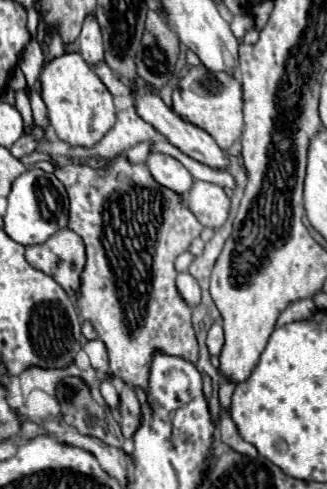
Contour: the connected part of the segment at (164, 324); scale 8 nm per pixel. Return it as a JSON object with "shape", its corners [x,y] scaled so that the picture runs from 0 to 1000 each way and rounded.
{"shape":[[[376,315],[352,319],[339,335],[309,344],[278,344],[266,335],[199,335],[193,344],[168,344],[168,356],[211,397],[211,466],[260,495],[266,536],[248,556],[248,585],[229,601],[229,626],[321,699],[339,761],[394,789],[425,789],[443,798],[468,716],[560,728],[596,744],[609,736],[609,716],[584,663],[584,626],[560,613],[535,585],[535,528],[578,511],[621,462],[590,434],[566,425],[560,405],[541,393],[480,376],[443,335],[401,335]]]}

